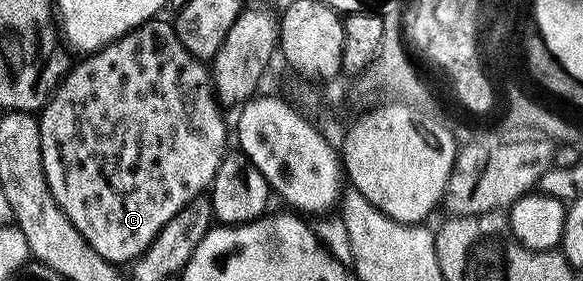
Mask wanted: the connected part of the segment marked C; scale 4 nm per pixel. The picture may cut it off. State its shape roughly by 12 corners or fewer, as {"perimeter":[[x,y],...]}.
{"perimeter":[[151,18],[39,112],[43,176],[103,260],[212,187],[210,67]]}

